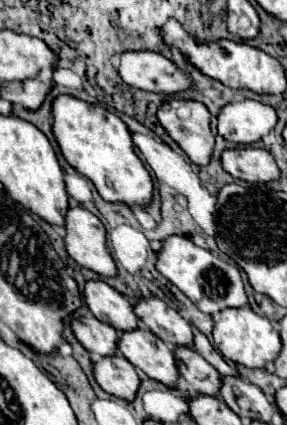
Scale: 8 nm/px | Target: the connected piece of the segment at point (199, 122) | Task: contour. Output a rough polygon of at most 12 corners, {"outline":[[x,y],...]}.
{"outline":[[172,99],[158,121],[194,165],[214,149],[210,111]]}

